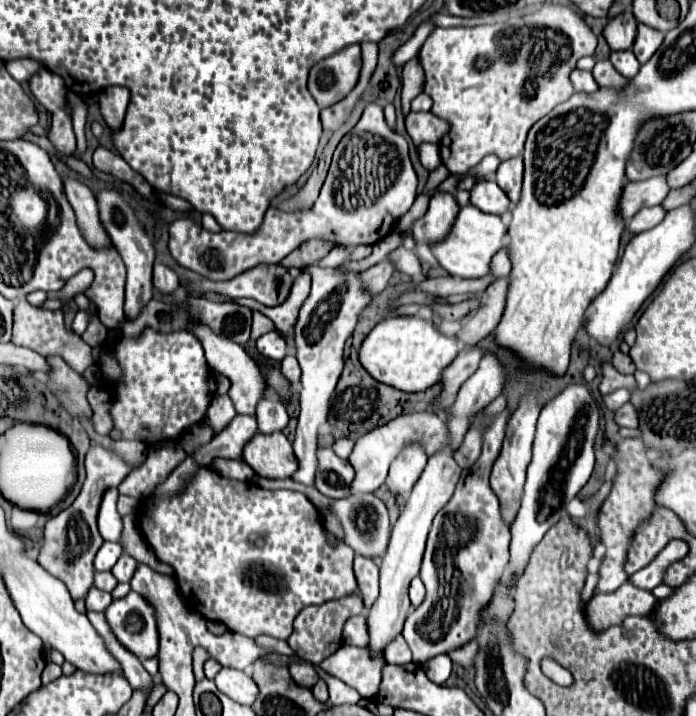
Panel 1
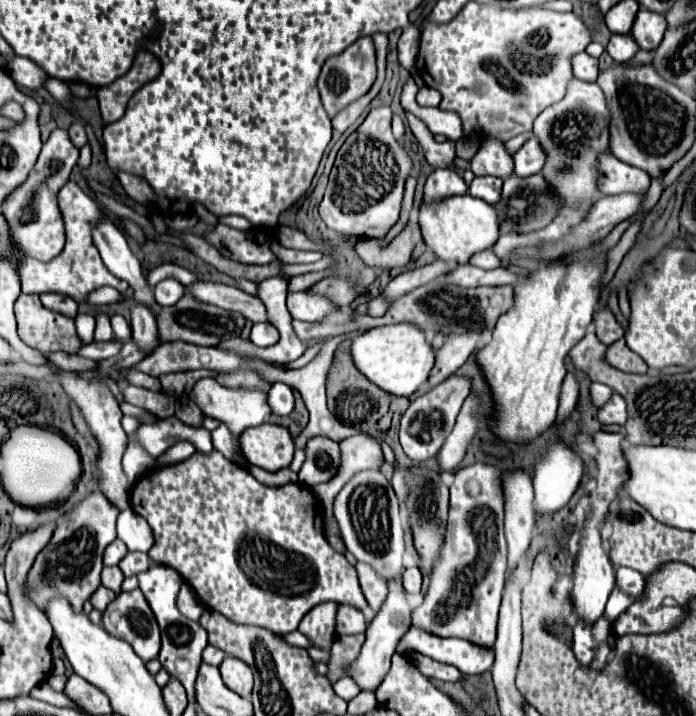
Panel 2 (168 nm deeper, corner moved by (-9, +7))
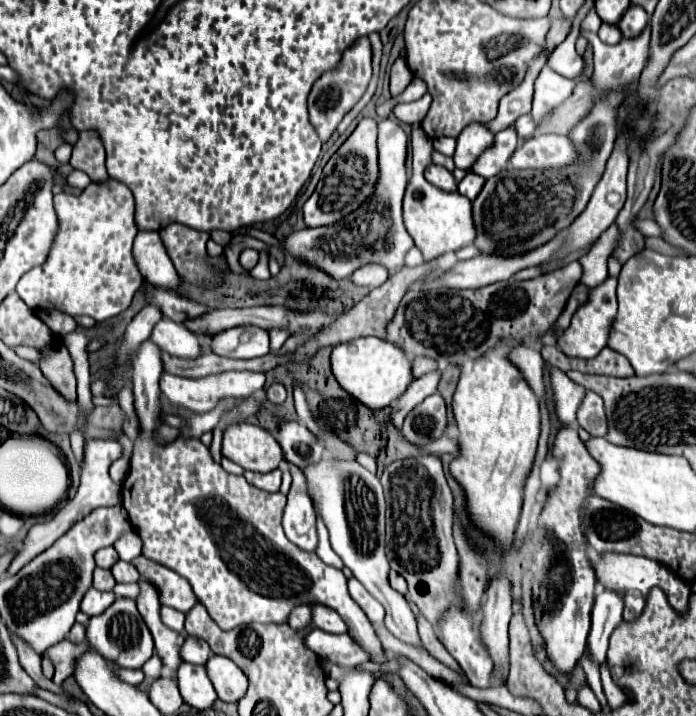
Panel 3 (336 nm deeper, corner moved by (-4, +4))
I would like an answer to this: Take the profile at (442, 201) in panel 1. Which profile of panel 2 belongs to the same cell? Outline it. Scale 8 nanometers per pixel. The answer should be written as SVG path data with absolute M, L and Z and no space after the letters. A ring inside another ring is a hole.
M435 169L425 183L425 203L443 201L453 195L465 195L467 185L455 169Z

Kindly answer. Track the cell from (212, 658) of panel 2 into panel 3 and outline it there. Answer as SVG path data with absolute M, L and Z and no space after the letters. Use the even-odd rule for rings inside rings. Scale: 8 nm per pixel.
M186 636L184 646L180 646L180 658L190 664L206 664L210 654L212 654L212 650L210 650L208 642L204 642L202 638Z

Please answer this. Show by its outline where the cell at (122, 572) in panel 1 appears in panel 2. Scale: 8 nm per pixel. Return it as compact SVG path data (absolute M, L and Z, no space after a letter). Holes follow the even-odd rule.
M139 551L127 553L125 559L121 559L121 563L119 563L119 569L123 571L125 577L137 575L137 573L141 573L141 571L147 571L149 567L151 567L149 555L147 555L147 553L139 553Z

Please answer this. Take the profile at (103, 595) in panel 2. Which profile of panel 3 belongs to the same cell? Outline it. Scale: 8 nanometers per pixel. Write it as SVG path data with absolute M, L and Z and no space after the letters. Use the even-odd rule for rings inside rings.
M90 588L84 598L82 598L82 604L80 604L80 610L88 616L98 616L102 614L112 602L116 600L116 596L112 592L100 592L100 590L94 590Z

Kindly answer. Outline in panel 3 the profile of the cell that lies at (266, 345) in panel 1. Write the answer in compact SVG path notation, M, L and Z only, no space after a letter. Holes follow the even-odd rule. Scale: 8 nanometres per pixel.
M238 326L224 330L212 338L212 352L226 358L258 358L270 352L268 332L256 326Z

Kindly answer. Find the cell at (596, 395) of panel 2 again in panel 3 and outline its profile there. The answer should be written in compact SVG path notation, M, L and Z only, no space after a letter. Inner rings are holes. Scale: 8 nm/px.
M548 368L550 374L550 386L554 394L554 406L556 406L556 416L560 424L572 426L576 424L576 410L584 398L584 388L576 382L572 382L562 370L558 368Z

